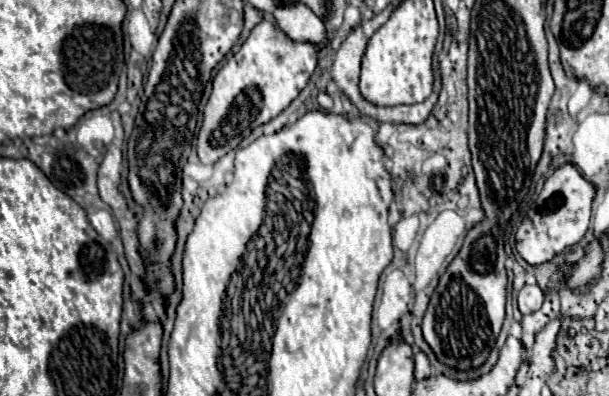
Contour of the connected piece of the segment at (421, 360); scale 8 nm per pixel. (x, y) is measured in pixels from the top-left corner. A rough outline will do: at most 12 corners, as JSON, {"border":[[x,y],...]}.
{"border":[[424,351],[414,355],[414,377],[424,379],[430,375],[430,361]]}

